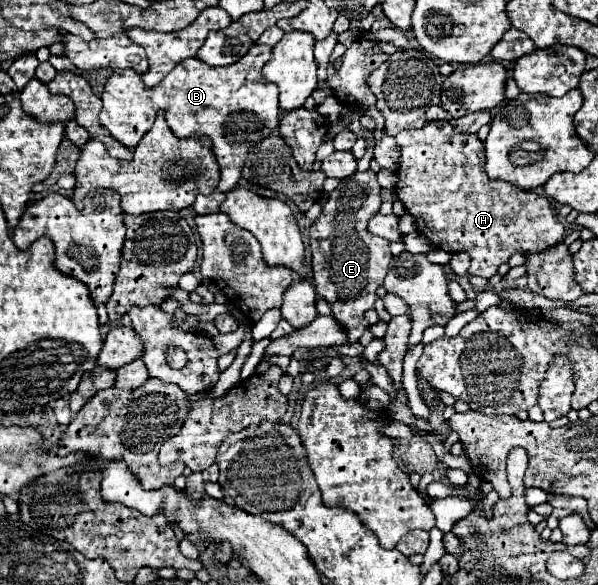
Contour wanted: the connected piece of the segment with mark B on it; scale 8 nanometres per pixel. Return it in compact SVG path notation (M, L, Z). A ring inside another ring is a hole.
M261 49L259 55L239 59L227 67L209 67L195 57L189 57L185 59L185 65L175 65L169 75L151 89L143 87L143 81L133 69L117 69L105 83L99 121L119 143L135 147L143 133L151 129L157 111L163 109L167 125L177 137L209 137L213 141L213 155L221 169L217 189L223 193L231 191L241 177L249 149L269 137L279 123L279 89L277 85L263 81L261 73L269 57L271 51Z

